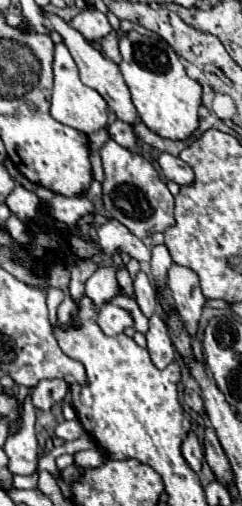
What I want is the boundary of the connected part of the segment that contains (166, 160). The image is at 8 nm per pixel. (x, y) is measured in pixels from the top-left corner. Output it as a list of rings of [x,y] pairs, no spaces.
[[[162,153],[160,159],[158,159],[158,163],[160,163],[160,167],[162,167],[162,171],[164,171],[164,175],[166,175],[168,181],[178,183],[180,187],[194,183],[192,169],[180,157],[174,157],[170,153]]]

